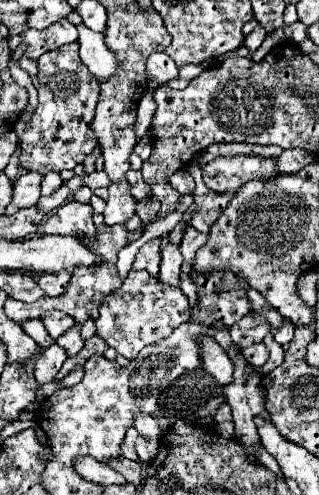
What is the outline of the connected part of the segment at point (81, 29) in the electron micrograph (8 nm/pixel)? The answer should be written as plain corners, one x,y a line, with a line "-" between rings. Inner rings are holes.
77,25
77,31
81,61
99,81
113,77
117,69
117,57
109,51
109,47
105,47
105,35
95,33
85,25

